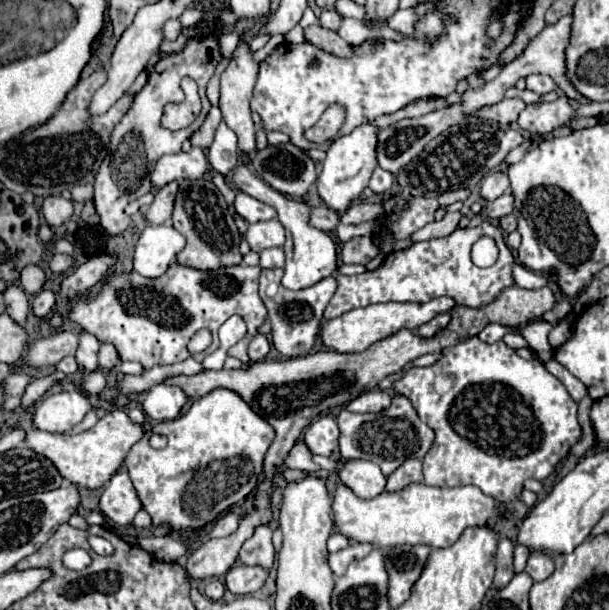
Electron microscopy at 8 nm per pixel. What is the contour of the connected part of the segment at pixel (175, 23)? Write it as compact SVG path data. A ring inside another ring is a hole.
M169 20L169 22L165 24L165 28L163 28L165 40L169 40L169 42L175 42L175 40L179 38L181 30L183 30L183 26L181 26L181 22L179 22L179 20Z

